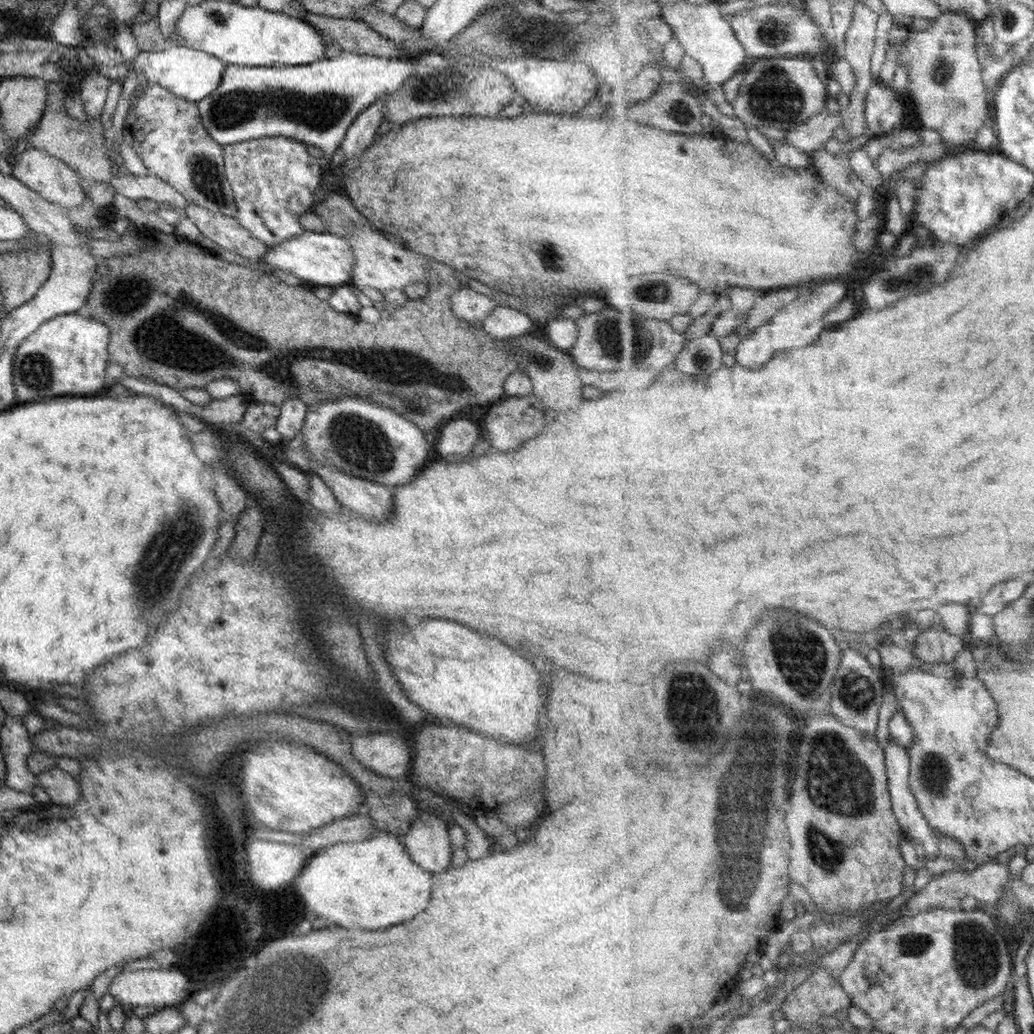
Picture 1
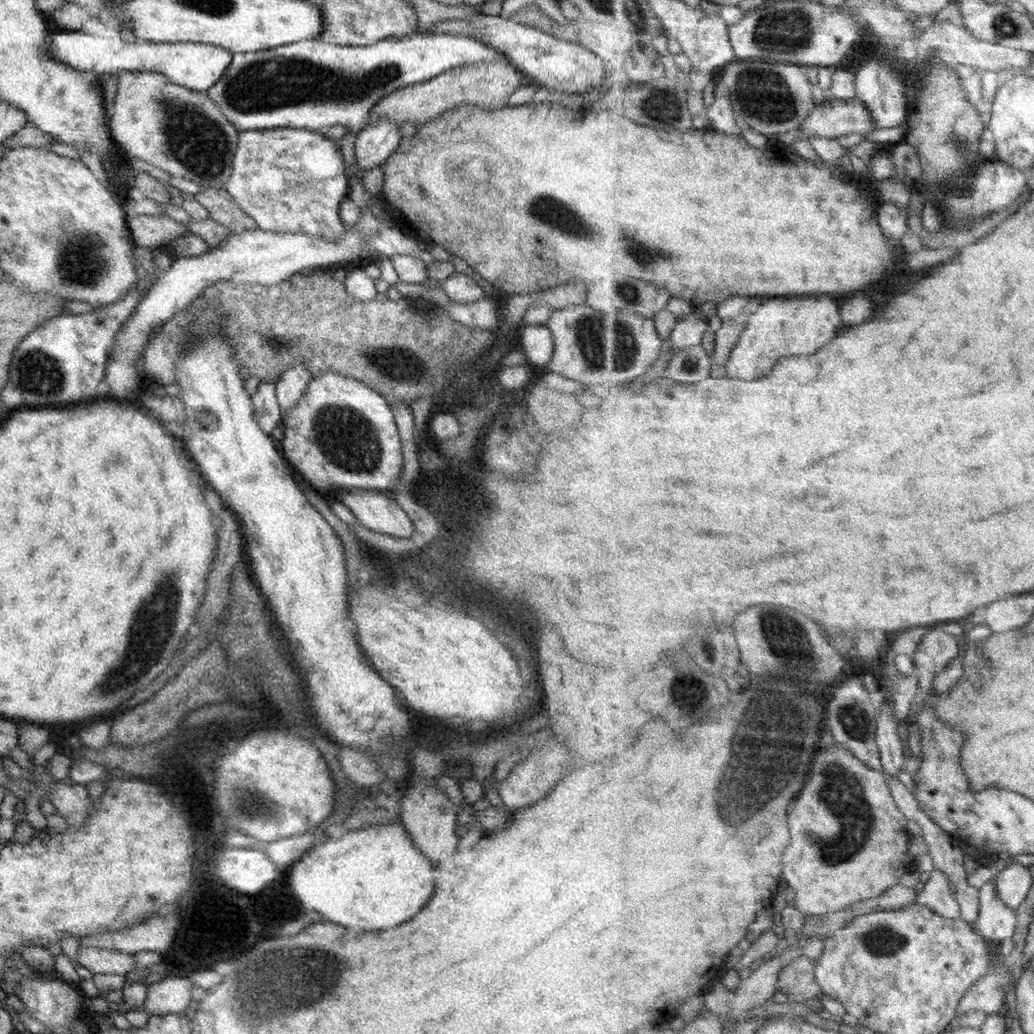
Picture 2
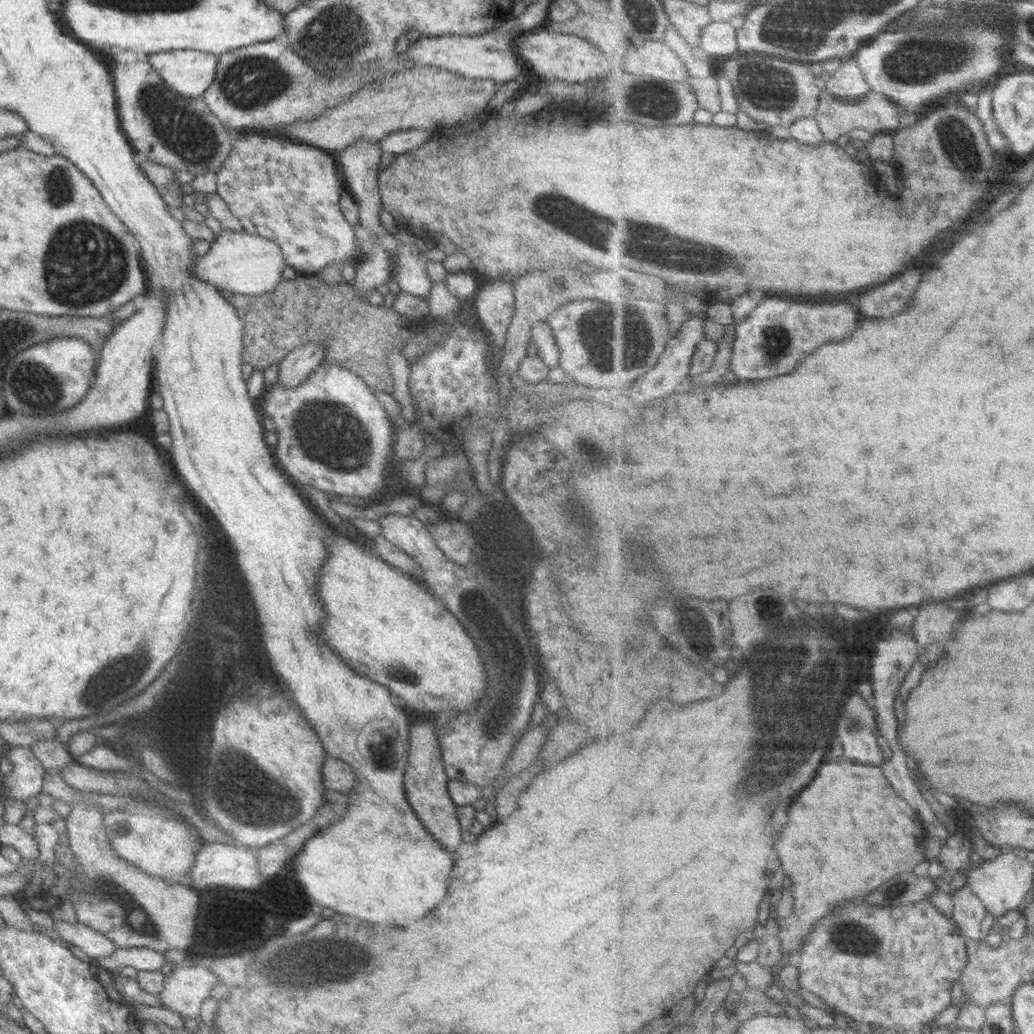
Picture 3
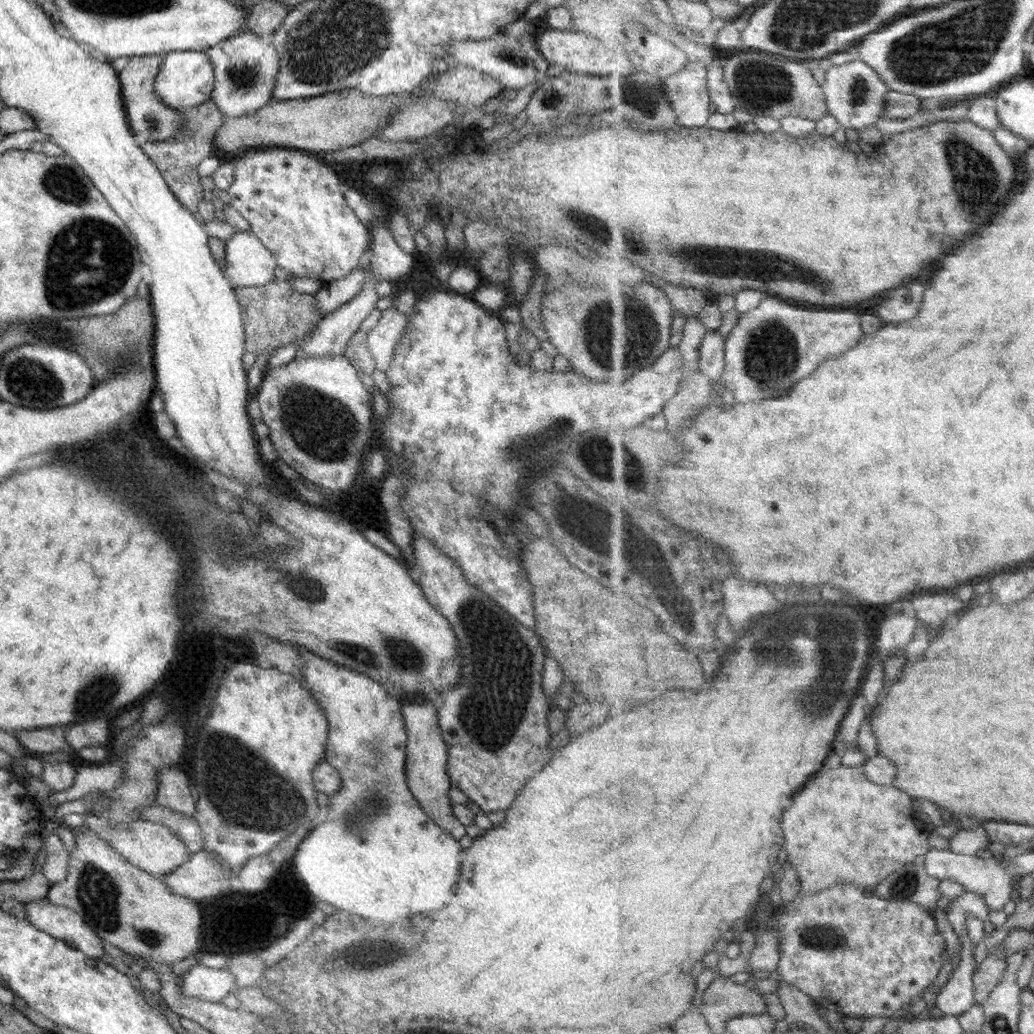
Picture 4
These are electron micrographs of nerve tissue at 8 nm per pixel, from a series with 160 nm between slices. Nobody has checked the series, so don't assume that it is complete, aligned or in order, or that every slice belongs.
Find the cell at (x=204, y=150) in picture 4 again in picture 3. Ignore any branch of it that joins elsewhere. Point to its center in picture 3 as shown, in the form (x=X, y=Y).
(x=162, y=179)

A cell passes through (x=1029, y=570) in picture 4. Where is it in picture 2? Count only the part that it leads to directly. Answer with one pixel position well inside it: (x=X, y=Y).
(x=1009, y=614)

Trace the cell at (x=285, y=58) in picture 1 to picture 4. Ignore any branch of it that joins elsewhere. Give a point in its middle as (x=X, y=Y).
(x=118, y=10)

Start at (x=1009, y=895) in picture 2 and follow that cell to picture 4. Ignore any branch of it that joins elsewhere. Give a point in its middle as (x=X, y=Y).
(x=993, y=878)

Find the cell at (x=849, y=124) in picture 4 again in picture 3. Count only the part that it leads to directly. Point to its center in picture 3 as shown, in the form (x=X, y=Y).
(x=849, y=83)

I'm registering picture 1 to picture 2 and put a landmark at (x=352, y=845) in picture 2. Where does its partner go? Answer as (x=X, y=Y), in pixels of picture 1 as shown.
(x=354, y=839)

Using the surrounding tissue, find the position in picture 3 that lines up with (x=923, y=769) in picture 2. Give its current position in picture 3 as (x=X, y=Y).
(x=925, y=761)

